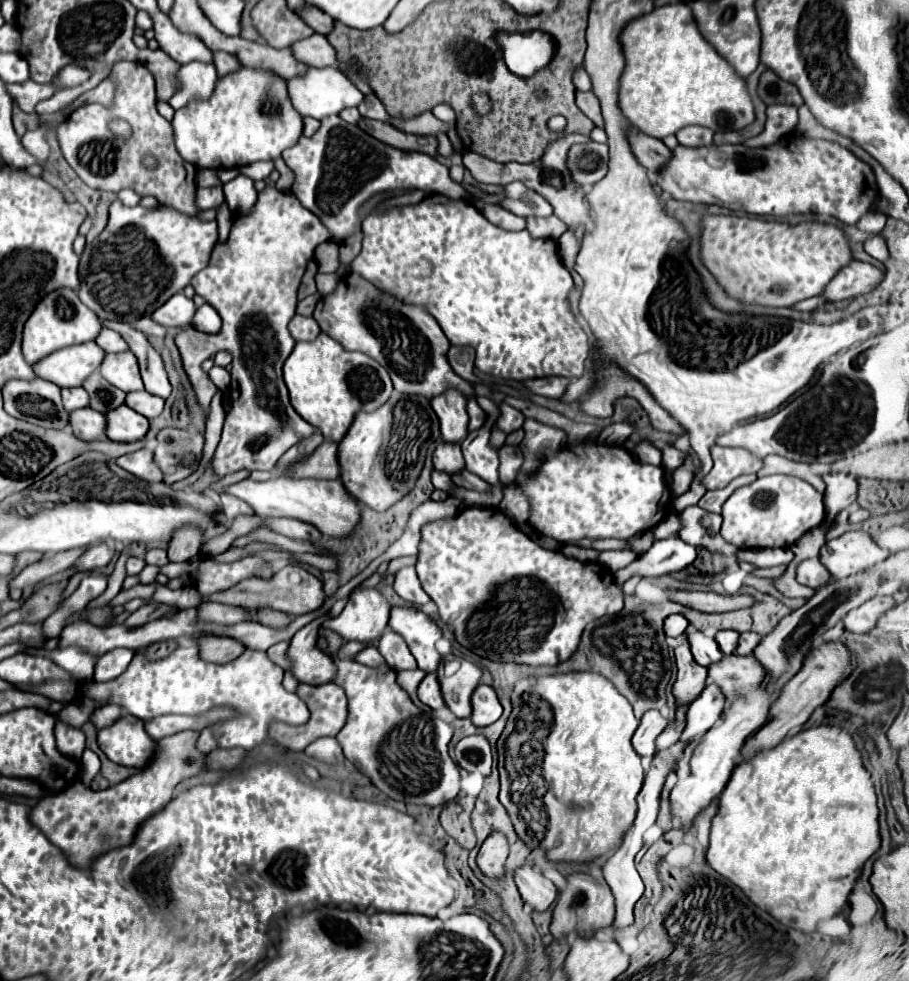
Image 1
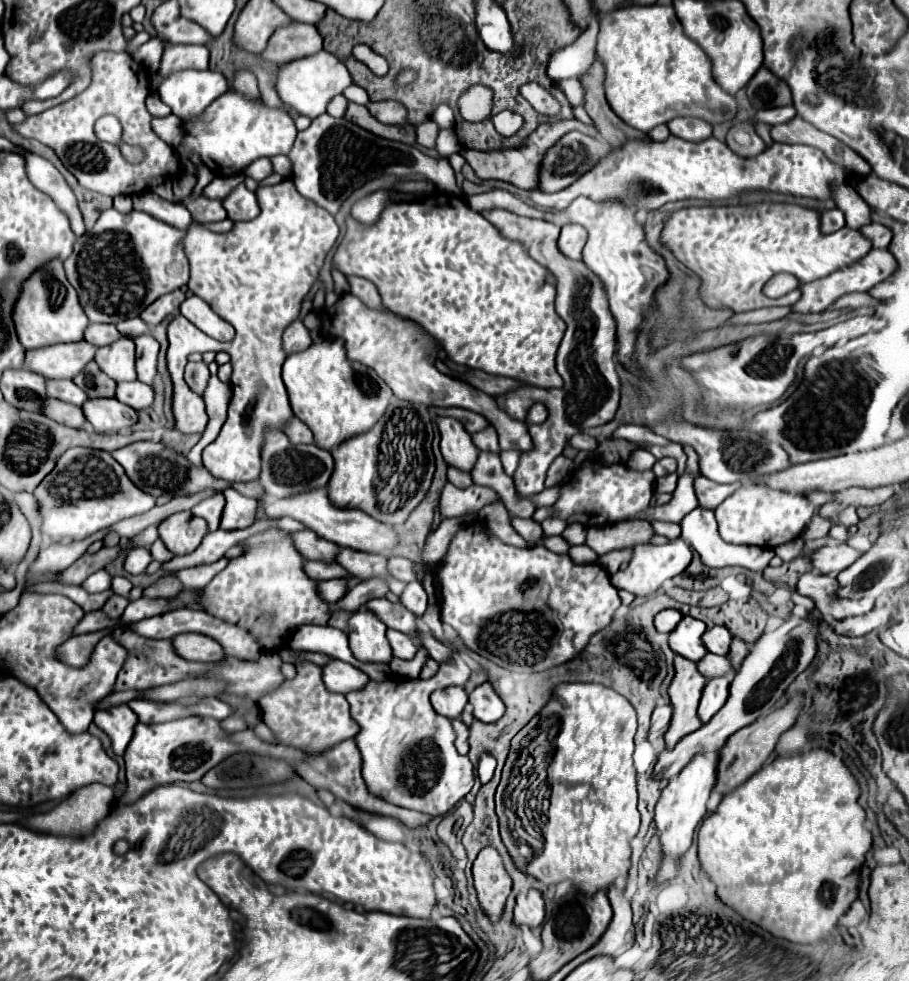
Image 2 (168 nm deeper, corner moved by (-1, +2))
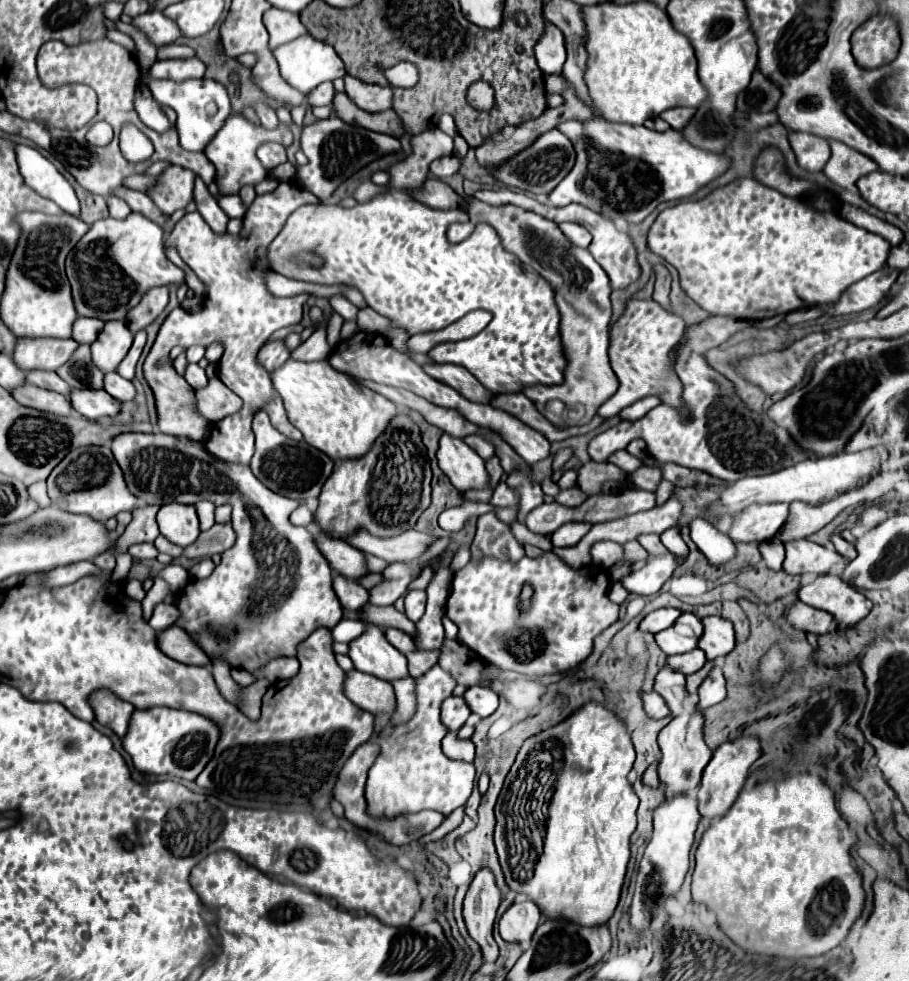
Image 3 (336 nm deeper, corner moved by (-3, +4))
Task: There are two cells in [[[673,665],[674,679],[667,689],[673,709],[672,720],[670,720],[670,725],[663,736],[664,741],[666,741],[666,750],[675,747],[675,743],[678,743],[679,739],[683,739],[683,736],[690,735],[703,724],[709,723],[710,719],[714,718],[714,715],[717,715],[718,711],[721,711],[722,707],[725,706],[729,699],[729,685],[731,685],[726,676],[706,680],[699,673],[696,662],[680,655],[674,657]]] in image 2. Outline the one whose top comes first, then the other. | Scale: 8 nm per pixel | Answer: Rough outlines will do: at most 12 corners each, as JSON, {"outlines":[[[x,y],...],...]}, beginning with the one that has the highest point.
{"outlines":[[[674,657],[666,750],[703,726],[697,715],[706,678]],[[726,676],[707,680],[697,710],[703,724],[729,699]]]}

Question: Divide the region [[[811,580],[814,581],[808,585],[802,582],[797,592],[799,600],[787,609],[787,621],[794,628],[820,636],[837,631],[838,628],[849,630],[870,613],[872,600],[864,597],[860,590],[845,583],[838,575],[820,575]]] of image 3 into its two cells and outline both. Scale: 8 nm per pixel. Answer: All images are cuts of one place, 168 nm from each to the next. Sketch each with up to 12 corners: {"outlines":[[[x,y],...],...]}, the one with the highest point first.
{"outlines":[[[834,574],[812,577],[797,592],[849,630],[873,603]],[[800,600],[786,614],[794,628],[820,636],[837,631],[831,613]]]}

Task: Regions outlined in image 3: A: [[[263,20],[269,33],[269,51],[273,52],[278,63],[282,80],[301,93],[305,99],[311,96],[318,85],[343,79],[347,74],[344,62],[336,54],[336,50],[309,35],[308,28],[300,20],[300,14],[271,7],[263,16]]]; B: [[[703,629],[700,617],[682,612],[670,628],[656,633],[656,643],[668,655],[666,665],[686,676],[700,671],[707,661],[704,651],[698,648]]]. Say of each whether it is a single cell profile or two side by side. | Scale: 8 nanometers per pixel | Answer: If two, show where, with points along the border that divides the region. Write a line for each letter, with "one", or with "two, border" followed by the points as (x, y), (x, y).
A: two, border (308, 34), (281, 44), (274, 52)
B: two, border (697, 648), (682, 652), (668, 656)

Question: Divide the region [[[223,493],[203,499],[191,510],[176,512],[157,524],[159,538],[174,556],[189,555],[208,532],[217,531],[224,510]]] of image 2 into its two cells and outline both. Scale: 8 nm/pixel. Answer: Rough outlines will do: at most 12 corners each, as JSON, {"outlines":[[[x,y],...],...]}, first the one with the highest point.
{"outlines":[[[215,493],[191,512],[206,520],[208,532],[219,528],[225,498]],[[191,510],[157,524],[174,556],[189,555],[208,534],[206,520]]]}

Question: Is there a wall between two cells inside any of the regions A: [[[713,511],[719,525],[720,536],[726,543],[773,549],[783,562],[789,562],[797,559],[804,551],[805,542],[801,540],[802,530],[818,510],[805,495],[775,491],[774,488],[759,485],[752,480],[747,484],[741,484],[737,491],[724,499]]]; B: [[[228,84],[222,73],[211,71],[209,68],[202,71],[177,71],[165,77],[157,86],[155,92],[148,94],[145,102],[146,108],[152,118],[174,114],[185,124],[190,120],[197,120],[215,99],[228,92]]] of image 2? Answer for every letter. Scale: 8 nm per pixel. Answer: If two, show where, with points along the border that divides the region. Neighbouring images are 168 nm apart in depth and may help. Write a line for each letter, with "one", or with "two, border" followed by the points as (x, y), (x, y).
A: two, border (800, 536), (792, 538), (773, 549)
B: two, border (156, 91), (157, 96), (172, 113)

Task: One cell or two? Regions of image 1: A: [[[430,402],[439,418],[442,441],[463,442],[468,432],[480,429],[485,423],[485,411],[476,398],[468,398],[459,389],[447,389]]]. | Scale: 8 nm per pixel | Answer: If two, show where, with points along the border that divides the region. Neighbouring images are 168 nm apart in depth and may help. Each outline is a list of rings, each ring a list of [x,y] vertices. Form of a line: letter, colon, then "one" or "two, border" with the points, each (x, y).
A: two, border (468, 398), (466, 402), (468, 431)

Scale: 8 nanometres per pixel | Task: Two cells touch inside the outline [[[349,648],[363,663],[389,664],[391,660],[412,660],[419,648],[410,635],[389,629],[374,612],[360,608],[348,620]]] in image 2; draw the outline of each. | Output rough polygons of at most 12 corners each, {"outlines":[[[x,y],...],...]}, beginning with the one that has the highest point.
{"outlines":[[[360,608],[348,620],[349,648],[363,663],[394,659],[387,627]],[[387,628],[394,659],[412,660],[416,642],[406,633]]]}

